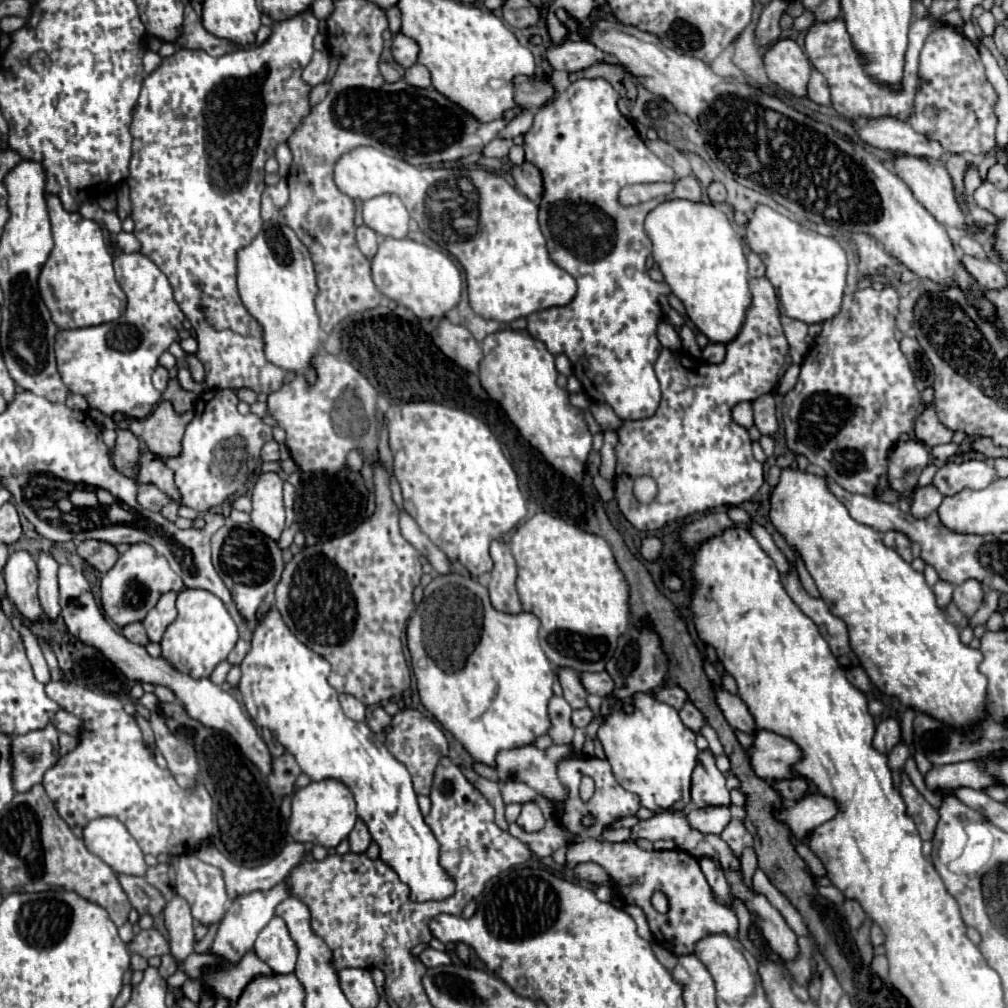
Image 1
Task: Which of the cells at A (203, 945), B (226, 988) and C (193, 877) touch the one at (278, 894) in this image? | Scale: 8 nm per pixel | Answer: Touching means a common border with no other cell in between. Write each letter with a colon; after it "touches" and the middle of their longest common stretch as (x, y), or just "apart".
A: touches (214, 935)
B: touches (228, 957)
C: touches (225, 911)

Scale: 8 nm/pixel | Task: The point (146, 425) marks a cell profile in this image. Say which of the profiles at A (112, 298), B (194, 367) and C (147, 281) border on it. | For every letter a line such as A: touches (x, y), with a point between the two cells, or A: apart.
A: apart
B: apart
C: touches (148, 414)

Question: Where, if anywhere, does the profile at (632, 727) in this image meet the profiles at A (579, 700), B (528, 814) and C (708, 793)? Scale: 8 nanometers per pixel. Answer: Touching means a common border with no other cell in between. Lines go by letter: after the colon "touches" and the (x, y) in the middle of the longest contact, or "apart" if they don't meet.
A: apart
B: apart
C: touches (691, 778)

